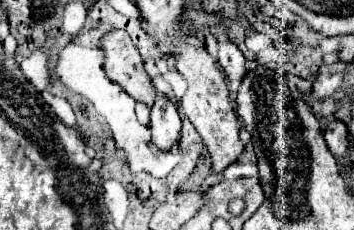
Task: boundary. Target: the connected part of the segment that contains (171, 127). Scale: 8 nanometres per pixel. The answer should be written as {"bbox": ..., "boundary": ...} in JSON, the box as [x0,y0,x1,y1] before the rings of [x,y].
{"bbox":[151,94,181,152],"boundary":[[[157,94],[155,106],[151,108],[151,142],[163,150],[169,152],[171,146],[179,140],[181,132],[181,118],[177,104],[171,102],[165,94]]]}

